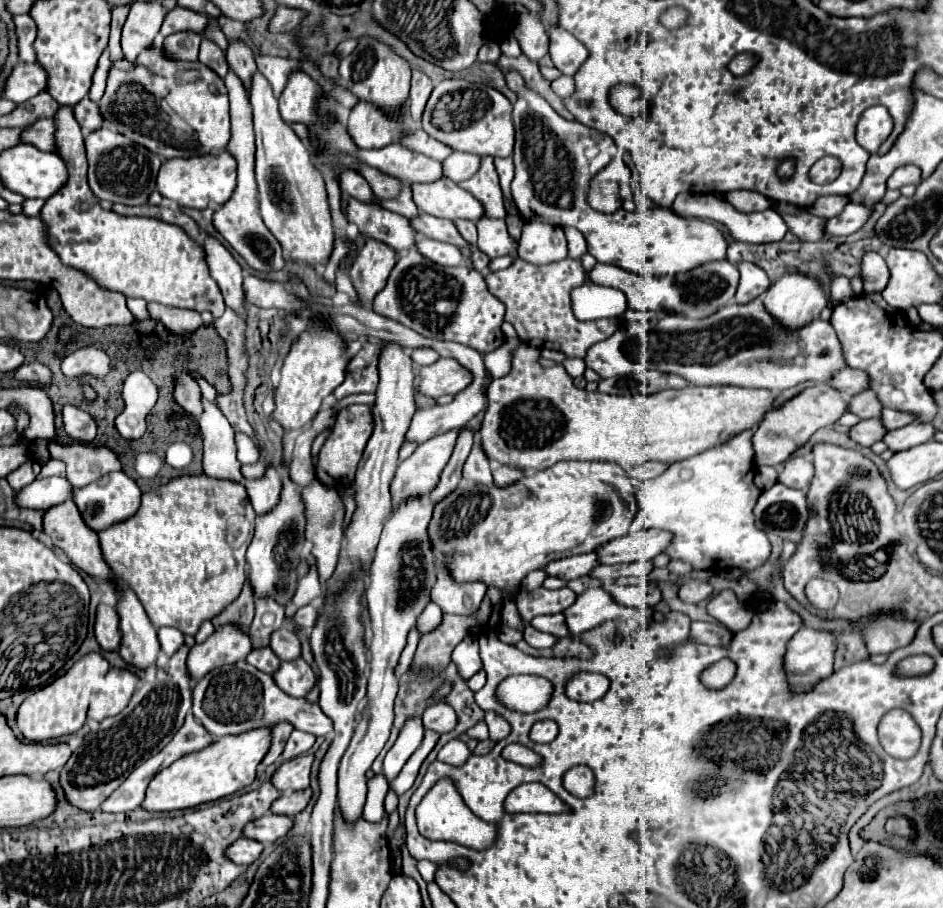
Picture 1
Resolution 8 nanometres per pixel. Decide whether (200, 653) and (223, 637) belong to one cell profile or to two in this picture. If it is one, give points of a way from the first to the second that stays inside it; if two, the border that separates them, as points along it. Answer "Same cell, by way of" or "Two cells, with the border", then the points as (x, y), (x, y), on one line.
Same cell, by way of (200, 652)

